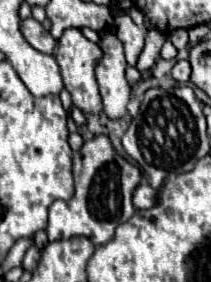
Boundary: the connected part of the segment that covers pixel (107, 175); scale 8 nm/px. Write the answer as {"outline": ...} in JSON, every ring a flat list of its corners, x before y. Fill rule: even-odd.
{"outline":[[96,136,86,140,78,152,74,152,74,182,76,192,70,200,56,200,50,206,48,220,48,240,68,240,74,236,86,236,96,246,106,244,114,238,118,224,130,220,136,212,132,204,134,188,142,182,142,170,120,156,108,136],[96,158,96,160,94,160]]}

